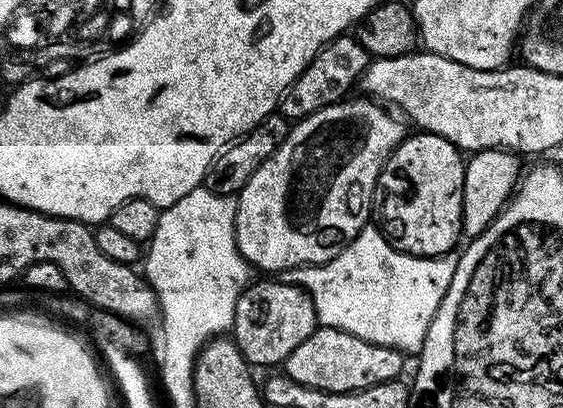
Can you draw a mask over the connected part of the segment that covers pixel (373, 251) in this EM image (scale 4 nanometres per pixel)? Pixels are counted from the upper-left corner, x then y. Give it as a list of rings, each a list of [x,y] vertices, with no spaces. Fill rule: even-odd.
[[[369,224],[345,250],[338,252],[338,256],[323,262],[321,266],[299,266],[296,270],[287,271],[286,278],[303,286],[312,297],[321,327],[333,326],[335,330],[345,330],[367,342],[392,346],[401,352],[418,352],[457,268],[458,257],[455,253],[439,254],[437,258],[416,258],[413,254],[403,254],[387,242],[375,225]]]

